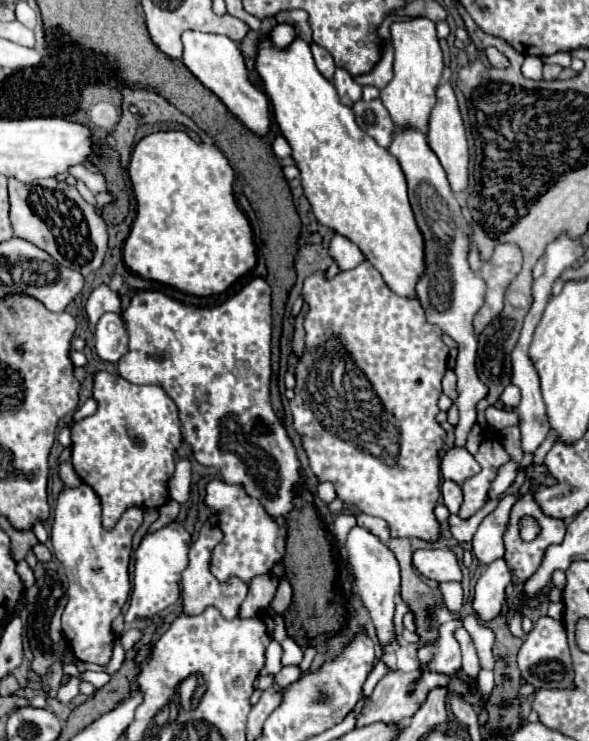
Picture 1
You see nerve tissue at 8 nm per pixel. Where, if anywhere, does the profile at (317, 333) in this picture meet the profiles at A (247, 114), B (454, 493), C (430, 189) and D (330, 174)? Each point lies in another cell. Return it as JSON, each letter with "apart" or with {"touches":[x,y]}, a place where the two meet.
{"A":"apart","B":{"touches":[439,487]},"C":{"touches":[426,316]},"D":{"touches":[386,283]}}

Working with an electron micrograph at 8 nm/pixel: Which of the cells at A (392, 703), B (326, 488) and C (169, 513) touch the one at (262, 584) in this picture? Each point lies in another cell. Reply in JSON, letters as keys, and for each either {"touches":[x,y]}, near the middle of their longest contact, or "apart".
{"A":"apart","B":"apart","C":"apart"}

